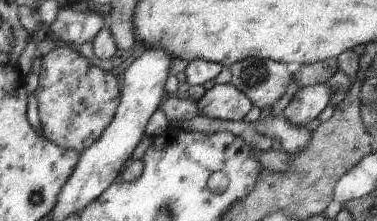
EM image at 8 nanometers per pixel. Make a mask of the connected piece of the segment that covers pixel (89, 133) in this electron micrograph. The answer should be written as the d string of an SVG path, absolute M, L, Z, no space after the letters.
M58 43L56 48L49 52L46 56L42 58L42 69L39 73L39 85L36 92L36 98L39 100L39 117L40 124L42 129L42 135L46 137L49 141L56 143L59 147L64 147L65 149L77 150L81 153L83 150L86 150L89 146L92 146L93 142L96 142L100 138L100 135L106 130L106 127L112 122L114 115L116 114L118 105L120 102L121 92L118 91L118 81L116 81L118 75L116 72L106 72L100 67L91 64L87 58L87 51L82 49L77 49L75 46L69 46L66 44Z

